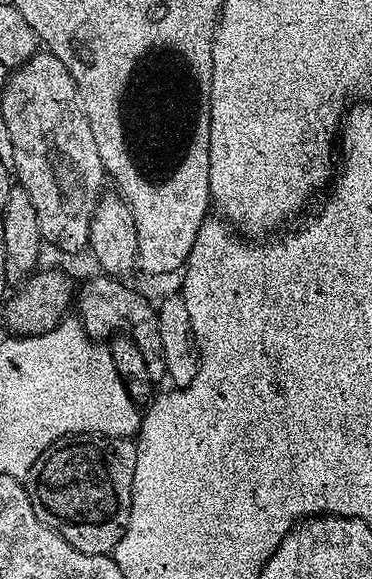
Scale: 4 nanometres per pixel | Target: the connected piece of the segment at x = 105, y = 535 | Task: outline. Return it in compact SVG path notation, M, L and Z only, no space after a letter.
M65 436L59 438L40 453L38 460L34 460L34 464L30 468L26 479L30 504L34 504L34 512L38 516L38 520L42 520L42 524L46 524L54 532L58 532L58 536L62 536L62 540L69 542L78 552L111 555L116 549L118 540L122 540L124 529L128 523L128 513L132 511L132 485L134 484L135 463L136 443L132 438L105 438L103 436Z

